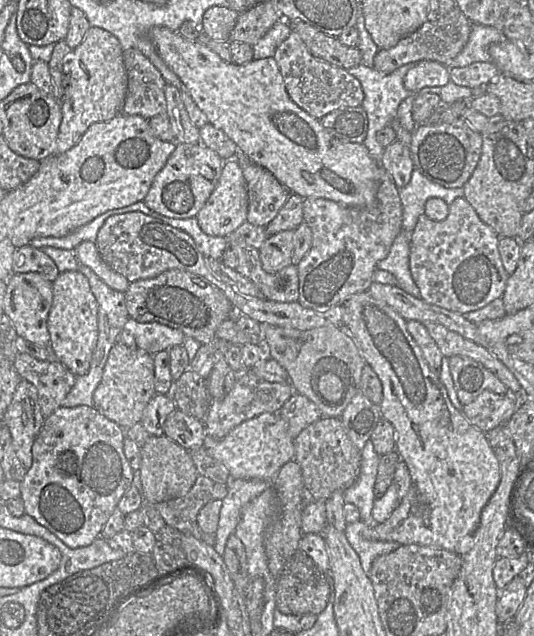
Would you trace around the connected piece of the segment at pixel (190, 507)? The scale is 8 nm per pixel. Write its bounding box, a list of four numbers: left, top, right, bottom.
[150,475,228,547]

